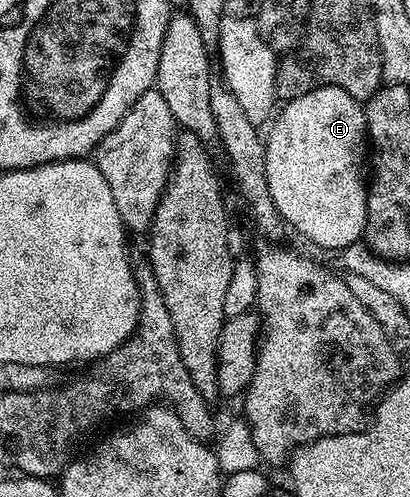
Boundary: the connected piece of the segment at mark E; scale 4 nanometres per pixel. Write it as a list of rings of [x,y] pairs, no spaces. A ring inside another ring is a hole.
[[[322,86],[283,107],[266,132],[270,198],[291,231],[320,248],[346,250],[363,237],[368,213],[364,104],[338,86]]]

